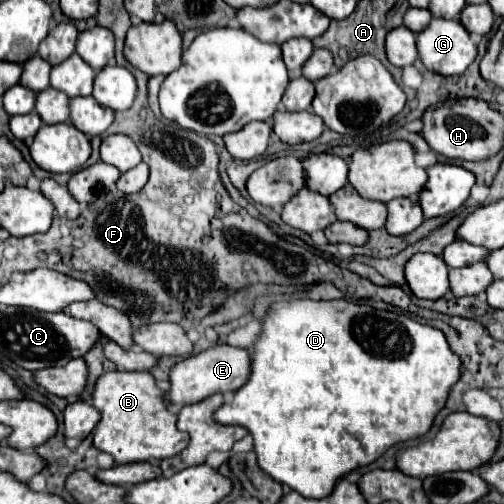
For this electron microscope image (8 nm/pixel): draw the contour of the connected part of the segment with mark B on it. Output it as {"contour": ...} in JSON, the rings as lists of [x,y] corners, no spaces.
{"contour":[[[106,372],[96,382],[96,388],[92,394],[92,404],[102,414],[102,418],[94,430],[94,446],[102,452],[112,454],[118,464],[174,458],[188,446],[190,438],[186,436],[186,432],[180,432],[176,428],[176,414],[168,410],[164,392],[156,386],[156,380],[150,372]]]}

